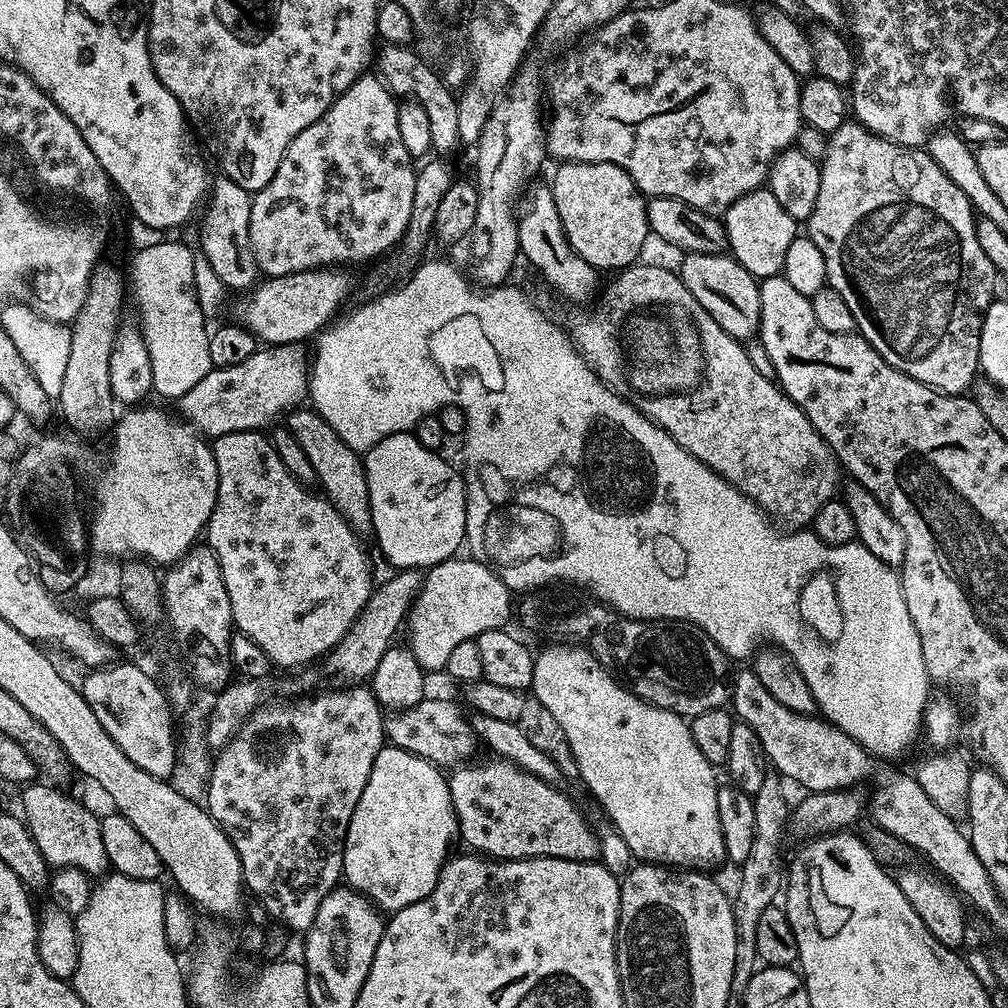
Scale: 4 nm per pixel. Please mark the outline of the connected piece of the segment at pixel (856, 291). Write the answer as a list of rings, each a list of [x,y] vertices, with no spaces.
[[[845,122],[837,132],[828,136],[828,152],[820,164],[818,202],[814,204],[814,210],[806,221],[806,234],[812,239],[814,246],[822,250],[822,258],[826,258],[827,287],[842,294],[846,306],[850,306],[854,314],[856,332],[868,340],[870,346],[874,346],[874,350],[878,350],[878,354],[882,354],[882,358],[890,362],[890,366],[918,382],[929,384],[945,396],[967,393],[967,388],[973,387],[972,379],[980,372],[980,331],[984,311],[994,299],[992,291],[995,290],[998,279],[996,267],[990,262],[990,258],[986,258],[982,246],[978,246],[976,221],[977,217],[966,194],[946,176],[942,167],[934,162],[934,158],[929,156],[923,147],[904,148],[901,144],[883,140],[881,136],[875,136],[867,128],[863,128],[859,122]]]

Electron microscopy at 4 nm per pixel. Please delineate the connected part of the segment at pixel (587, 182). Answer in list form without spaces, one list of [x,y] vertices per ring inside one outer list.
[[[564,162],[557,168],[550,187],[574,251],[598,270],[623,270],[637,263],[650,233],[646,197],[630,174],[610,162]]]

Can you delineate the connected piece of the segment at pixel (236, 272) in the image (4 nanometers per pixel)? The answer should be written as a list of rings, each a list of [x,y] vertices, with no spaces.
[[[221,175],[220,181],[213,183],[210,197],[206,202],[204,222],[200,226],[199,251],[209,259],[210,265],[228,290],[234,288],[251,289],[261,275],[260,264],[250,242],[250,210],[253,193],[242,190],[238,182]]]

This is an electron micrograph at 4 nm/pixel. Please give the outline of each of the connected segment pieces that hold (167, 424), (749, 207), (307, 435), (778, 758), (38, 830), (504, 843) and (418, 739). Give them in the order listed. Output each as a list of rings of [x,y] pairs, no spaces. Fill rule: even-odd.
[[[132,406],[127,409],[124,417],[122,415],[115,421],[114,430],[110,438],[116,441],[116,453],[114,454],[114,472],[110,476],[104,476],[108,481],[108,487],[103,495],[103,513],[99,519],[98,526],[95,528],[95,535],[90,539],[90,548],[99,549],[100,552],[115,552],[118,558],[124,558],[127,552],[133,552],[132,556],[143,558],[153,565],[172,566],[176,564],[197,543],[196,535],[203,533],[208,526],[208,519],[214,510],[214,502],[218,494],[218,466],[214,462],[211,443],[191,423],[177,418],[172,420],[168,412],[163,412],[160,408],[144,408],[148,406]]]
[[[768,187],[756,188],[738,198],[722,213],[724,232],[728,235],[727,251],[751,276],[778,276],[784,271],[786,250],[798,234],[798,222],[782,210],[778,198]]]
[[[297,406],[291,409],[286,416],[286,427],[290,434],[294,434],[294,438],[298,438],[298,446],[302,446],[306,458],[310,458],[310,466],[314,466],[314,474],[318,484],[321,484],[319,487],[323,495],[328,497],[328,501],[347,518],[353,528],[371,529],[370,494],[361,453],[346,446],[346,442],[338,438],[334,426],[330,426],[330,422],[326,422],[326,418],[319,416],[311,407]]]
[[[755,671],[735,673],[734,679],[730,684],[730,704],[738,717],[739,723],[750,726],[754,734],[758,734],[758,742],[762,746],[767,763],[771,765],[785,781],[793,780],[796,784],[808,788],[809,793],[825,792],[826,790],[838,790],[839,788],[850,788],[859,785],[859,780],[864,780],[868,776],[868,771],[874,763],[873,757],[850,734],[846,734],[840,728],[834,727],[826,720],[817,715],[803,716],[778,702],[758,682]]]
[[[33,782],[20,796],[22,819],[27,824],[42,858],[53,869],[76,867],[89,878],[100,878],[109,871],[106,850],[102,846],[101,817],[95,816],[84,804],[72,796],[51,788],[48,784]]]
[[[488,758],[485,764],[465,763],[448,776],[448,789],[452,805],[456,811],[459,839],[469,844],[471,851],[497,860],[525,860],[535,856],[546,858],[566,858],[567,860],[595,861],[600,853],[600,837],[592,833],[590,825],[584,821],[580,808],[564,792],[559,792],[556,784],[548,784],[525,768],[520,768],[509,760]]]
[[[425,698],[409,708],[389,711],[384,717],[384,734],[391,747],[418,754],[418,758],[426,758],[437,766],[459,765],[478,748],[476,734],[469,719],[460,713],[458,705],[451,704],[448,700]]]

